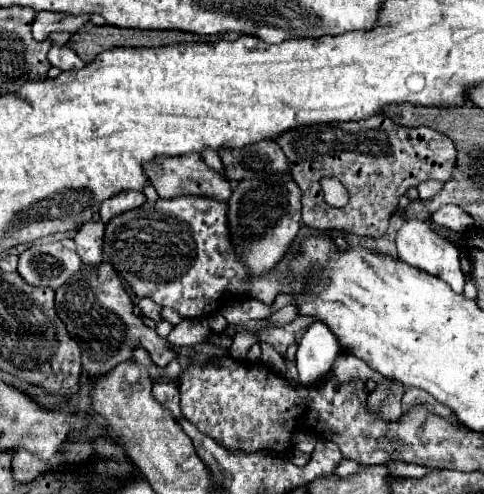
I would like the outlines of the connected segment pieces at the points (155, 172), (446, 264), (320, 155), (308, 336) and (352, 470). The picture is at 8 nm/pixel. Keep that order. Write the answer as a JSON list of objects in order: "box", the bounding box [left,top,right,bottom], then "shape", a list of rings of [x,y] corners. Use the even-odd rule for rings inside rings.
[{"box":[148,155,232,203],"shape":[[[184,155],[184,159],[160,159],[156,167],[148,167],[148,175],[152,175],[152,185],[162,199],[172,199],[178,195],[196,195],[196,197],[212,197],[220,203],[226,203],[232,195],[230,183],[212,171],[200,155]]]},{"box":[396,219,466,293],"shape":[[[416,219],[406,221],[396,233],[396,247],[398,247],[398,259],[400,261],[404,261],[404,263],[408,263],[416,269],[422,269],[430,275],[436,275],[438,279],[446,281],[456,293],[464,291],[466,275],[460,269],[460,253],[458,253],[456,245],[450,243],[448,239],[440,237],[438,233],[434,233],[428,223],[422,223],[422,221],[416,221]]]},{"box":[276,115,456,237],"shape":[[[386,115],[362,119],[360,123],[328,123],[328,127],[288,131],[276,143],[288,157],[290,173],[302,191],[302,221],[322,231],[338,229],[380,237],[388,229],[398,197],[422,181],[450,181],[456,167],[456,145],[448,135],[428,127],[404,127]],[[326,175],[336,177],[348,189],[350,201],[346,207],[336,209],[324,201],[320,179]]]},{"box":[296,323,340,387],"shape":[[[312,323],[298,343],[296,367],[300,373],[300,383],[310,387],[312,383],[324,379],[340,351],[340,339],[332,333],[332,329],[322,323]]]},{"box":[336,459,360,478],"shape":[[[342,459],[342,463],[336,467],[336,475],[340,475],[342,478],[352,477],[360,471],[360,465],[350,461],[350,459]]]}]

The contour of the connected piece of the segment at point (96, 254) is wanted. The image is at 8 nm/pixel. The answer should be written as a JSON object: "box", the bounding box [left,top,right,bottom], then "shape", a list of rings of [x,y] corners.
{"box":[74,221,104,267],"shape":[[[90,221],[90,223],[84,223],[84,227],[78,229],[74,241],[76,241],[76,251],[82,259],[82,263],[86,267],[96,267],[96,263],[100,265],[102,263],[102,257],[104,257],[104,223],[96,223],[96,221]]]}

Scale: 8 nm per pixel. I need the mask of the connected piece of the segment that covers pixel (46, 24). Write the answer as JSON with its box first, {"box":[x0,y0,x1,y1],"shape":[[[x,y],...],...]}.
{"box":[32,11,90,39],"shape":[[[40,11],[32,25],[34,39],[46,39],[54,31],[82,31],[90,21],[90,15],[64,15],[58,11]]]}

